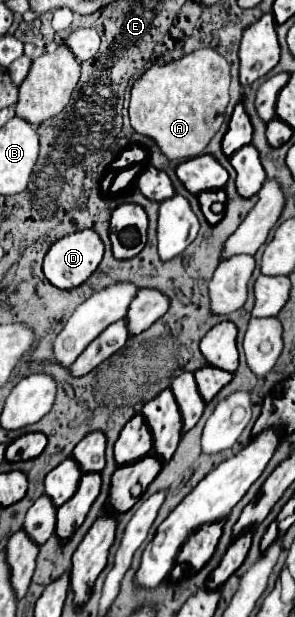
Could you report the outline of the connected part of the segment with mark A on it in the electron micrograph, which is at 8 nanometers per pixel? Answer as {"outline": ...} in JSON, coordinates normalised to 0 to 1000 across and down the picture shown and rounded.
{"outline":[[[719,78],[664,81],[556,107],[515,107],[447,139],[441,201],[468,217],[522,224],[576,259],[678,253],[753,204],[773,139],[780,104]]]}

